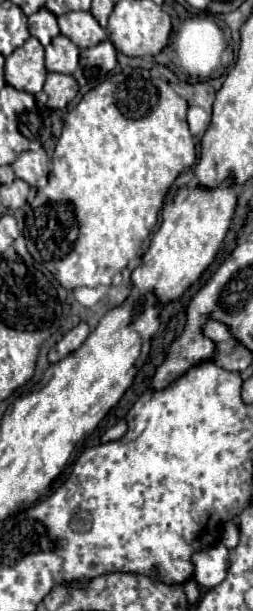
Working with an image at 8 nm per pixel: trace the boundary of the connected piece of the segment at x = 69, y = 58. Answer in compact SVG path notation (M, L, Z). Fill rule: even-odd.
M58 35L46 47L46 67L54 73L72 75L78 67L78 47L68 37Z

